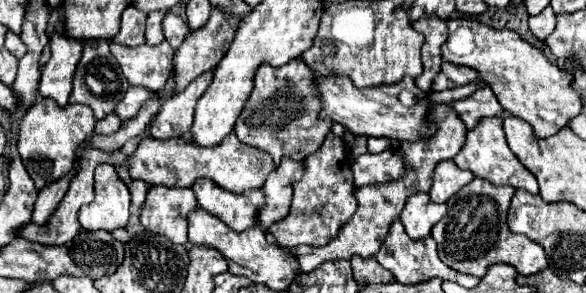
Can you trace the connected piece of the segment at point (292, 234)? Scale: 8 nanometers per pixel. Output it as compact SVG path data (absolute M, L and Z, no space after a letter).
M328 132L324 144L318 152L310 154L306 162L306 172L300 182L294 184L294 196L290 204L290 212L280 222L270 226L270 234L284 248L298 248L302 244L308 246L324 246L336 238L340 228L352 218L356 212L356 196L354 196L354 176L350 168L350 154L340 136Z

